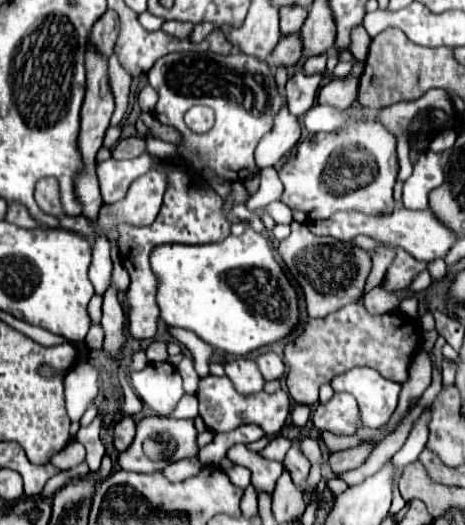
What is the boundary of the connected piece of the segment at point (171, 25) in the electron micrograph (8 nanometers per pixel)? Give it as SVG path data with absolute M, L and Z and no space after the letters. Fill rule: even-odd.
M179 20L165 22L161 28L163 28L167 34L175 36L175 38L189 38L189 34L193 32L193 24L191 24L191 22L179 22Z

